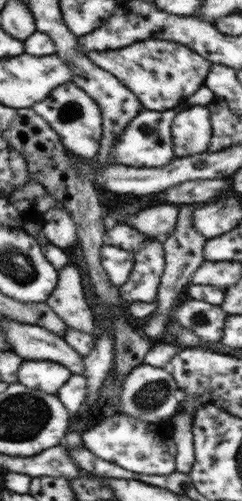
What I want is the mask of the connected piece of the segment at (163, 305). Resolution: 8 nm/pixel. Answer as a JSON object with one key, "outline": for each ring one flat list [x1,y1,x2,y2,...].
{"outline":[[193,203,180,206,175,231,173,231,173,235,169,235,169,237,163,240,165,268,158,286,156,305,159,308,156,310,157,313,154,313,149,319,149,322,141,327,141,330,145,332,146,338,151,342,154,340,155,342,159,342,161,336,165,334,165,324,170,320,173,309,177,307,183,290,185,291,186,287,190,285,191,275,203,264,204,246,208,238,203,236,203,234,199,234,193,228,191,216,194,214,197,206,200,206,200,204]]}

